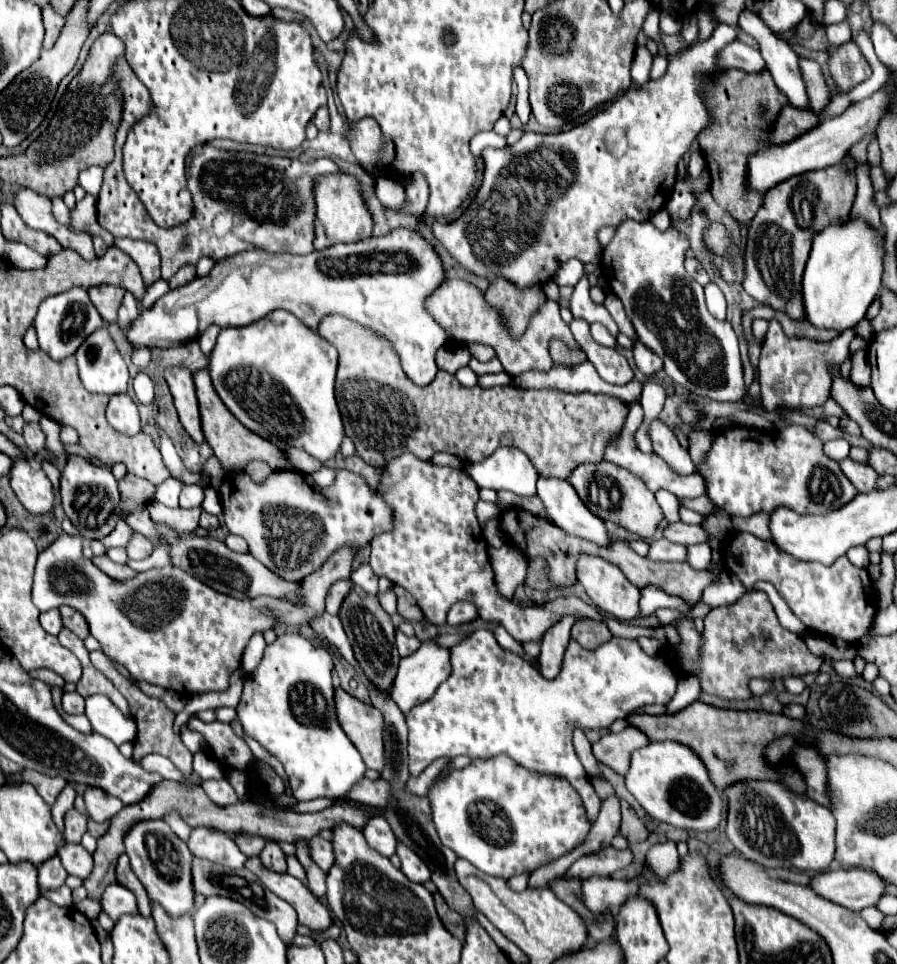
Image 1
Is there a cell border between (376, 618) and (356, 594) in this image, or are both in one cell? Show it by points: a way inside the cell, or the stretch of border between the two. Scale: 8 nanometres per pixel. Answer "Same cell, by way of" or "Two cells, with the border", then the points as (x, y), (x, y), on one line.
Same cell, by way of (378, 616)

